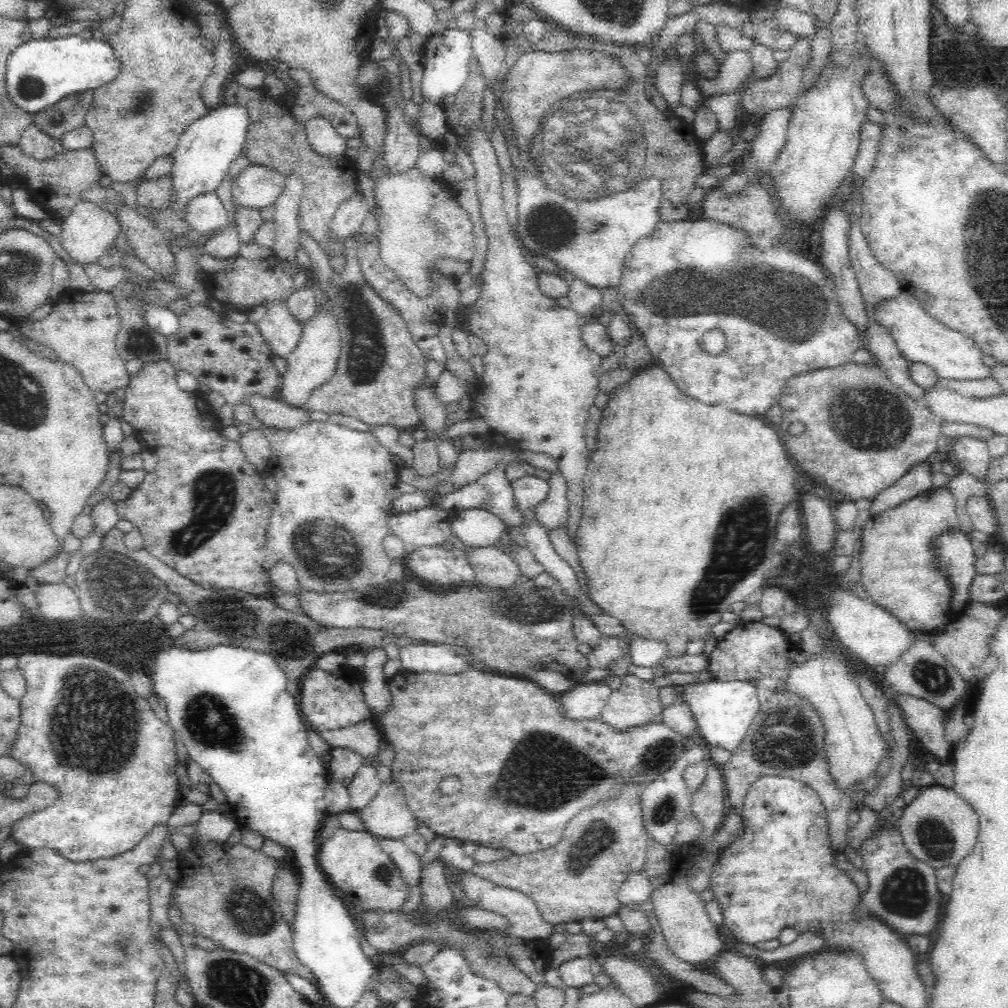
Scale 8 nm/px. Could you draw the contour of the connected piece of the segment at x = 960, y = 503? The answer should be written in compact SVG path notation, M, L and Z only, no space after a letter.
M960 470L960 474L950 480L950 484L946 488L952 490L952 494L956 494L956 514L960 518L960 530L970 534L974 530L974 522L970 520L970 514L968 514L968 506L966 506L966 500L970 496L986 496L988 498L988 490L990 490L992 484L988 484L986 480L978 480L974 478L972 474Z

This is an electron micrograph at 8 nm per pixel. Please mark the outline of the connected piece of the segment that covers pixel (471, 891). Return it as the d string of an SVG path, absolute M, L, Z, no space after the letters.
M460 872L456 874L456 884L460 884L460 888L464 890L464 894L474 900L482 910L490 910L490 912L496 912L500 916L504 916L504 920L508 922L508 928L506 928L506 936L510 938L520 938L520 940L546 940L550 938L552 934L552 924L546 924L538 912L538 908L532 904L532 900L528 900L522 892L518 890L512 890L512 888L502 888L498 884L492 884L472 872Z

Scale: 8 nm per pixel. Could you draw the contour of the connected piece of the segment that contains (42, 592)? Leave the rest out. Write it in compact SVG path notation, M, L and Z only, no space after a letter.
M38 584L36 600L42 612L42 618L56 620L56 622L74 622L82 620L84 614L80 610L80 602L76 590L62 584Z

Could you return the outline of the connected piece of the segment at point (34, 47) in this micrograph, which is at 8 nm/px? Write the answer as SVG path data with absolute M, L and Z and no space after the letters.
M66 36L66 38L40 38L20 44L10 56L6 64L6 92L12 104L16 104L22 112L36 116L38 112L52 108L62 98L72 96L82 90L96 90L102 84L116 80L122 72L124 62L118 60L112 46L106 40L86 40L82 36Z

